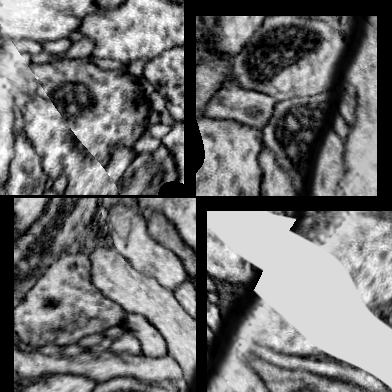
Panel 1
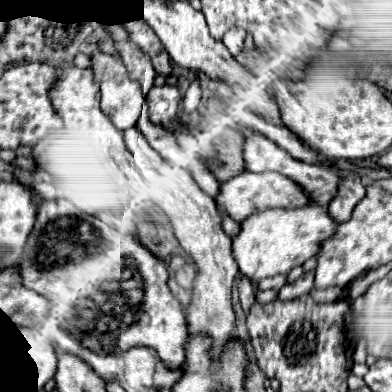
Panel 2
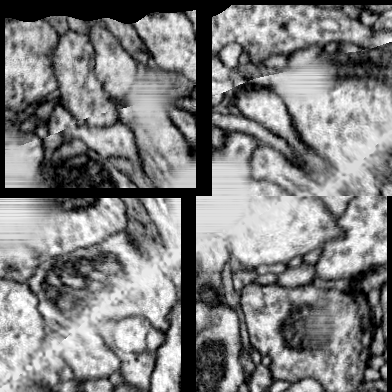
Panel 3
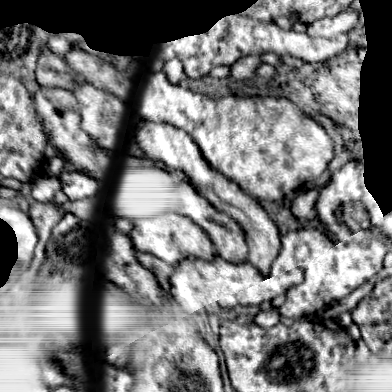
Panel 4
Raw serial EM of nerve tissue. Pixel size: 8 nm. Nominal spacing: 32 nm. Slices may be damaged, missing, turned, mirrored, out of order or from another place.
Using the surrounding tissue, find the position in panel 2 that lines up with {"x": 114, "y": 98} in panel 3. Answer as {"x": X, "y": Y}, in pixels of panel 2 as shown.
{"x": 120, "y": 132}

